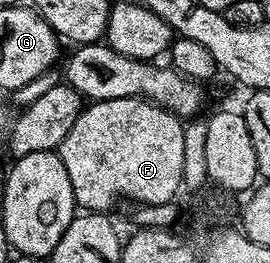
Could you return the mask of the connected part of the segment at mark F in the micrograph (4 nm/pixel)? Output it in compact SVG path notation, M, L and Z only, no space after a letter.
M148 99L91 102L68 129L56 154L68 169L75 204L86 213L106 213L118 199L160 205L183 190L184 123Z

